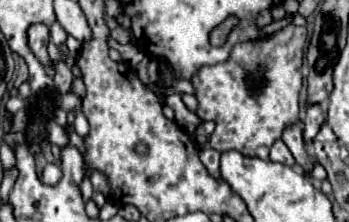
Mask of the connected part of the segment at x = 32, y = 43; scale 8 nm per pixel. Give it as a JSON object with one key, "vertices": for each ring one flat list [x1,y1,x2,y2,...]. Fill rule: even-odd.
{"vertices":[[36,23,28,29,28,47,30,51,36,55,36,59,46,67,46,75,52,77,52,59,48,57,48,51,46,51,46,45,48,45,48,39,50,39,50,29,42,23]]}

